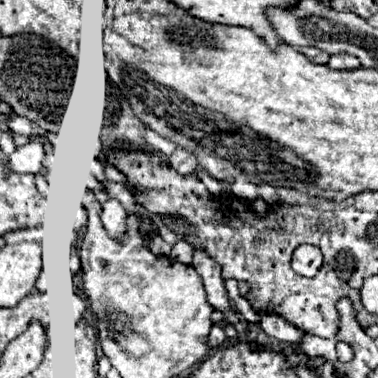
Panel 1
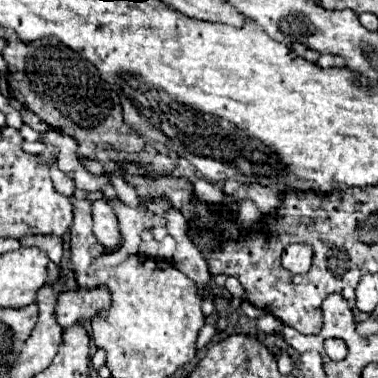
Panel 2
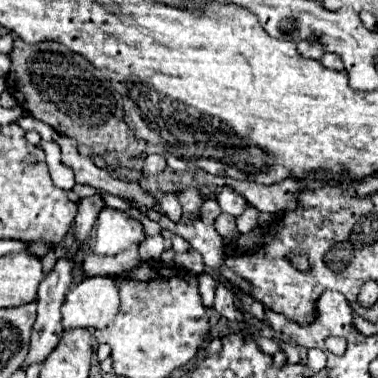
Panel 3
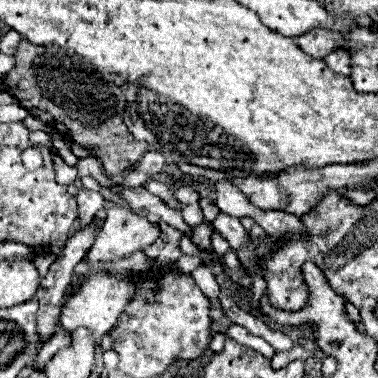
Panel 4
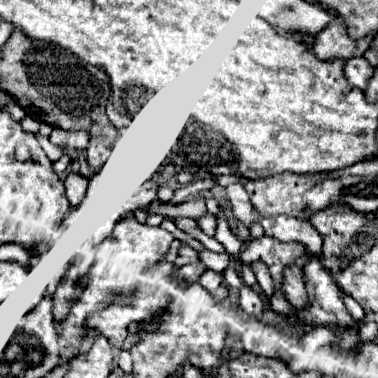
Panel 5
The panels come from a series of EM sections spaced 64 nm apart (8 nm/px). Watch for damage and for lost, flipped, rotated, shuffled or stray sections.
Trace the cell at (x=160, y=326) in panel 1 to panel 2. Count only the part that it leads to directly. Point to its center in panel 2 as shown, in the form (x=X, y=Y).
(x=157, y=313)

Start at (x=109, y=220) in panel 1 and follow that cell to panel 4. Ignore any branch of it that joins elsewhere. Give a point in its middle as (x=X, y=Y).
(x=123, y=233)

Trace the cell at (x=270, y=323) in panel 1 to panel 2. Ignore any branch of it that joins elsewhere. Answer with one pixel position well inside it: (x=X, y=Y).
(x=269, y=324)

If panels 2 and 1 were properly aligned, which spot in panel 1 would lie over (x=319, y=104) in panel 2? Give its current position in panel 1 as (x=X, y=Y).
(x=333, y=105)

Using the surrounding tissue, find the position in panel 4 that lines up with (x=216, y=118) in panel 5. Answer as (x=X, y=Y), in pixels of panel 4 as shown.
(x=208, y=111)

